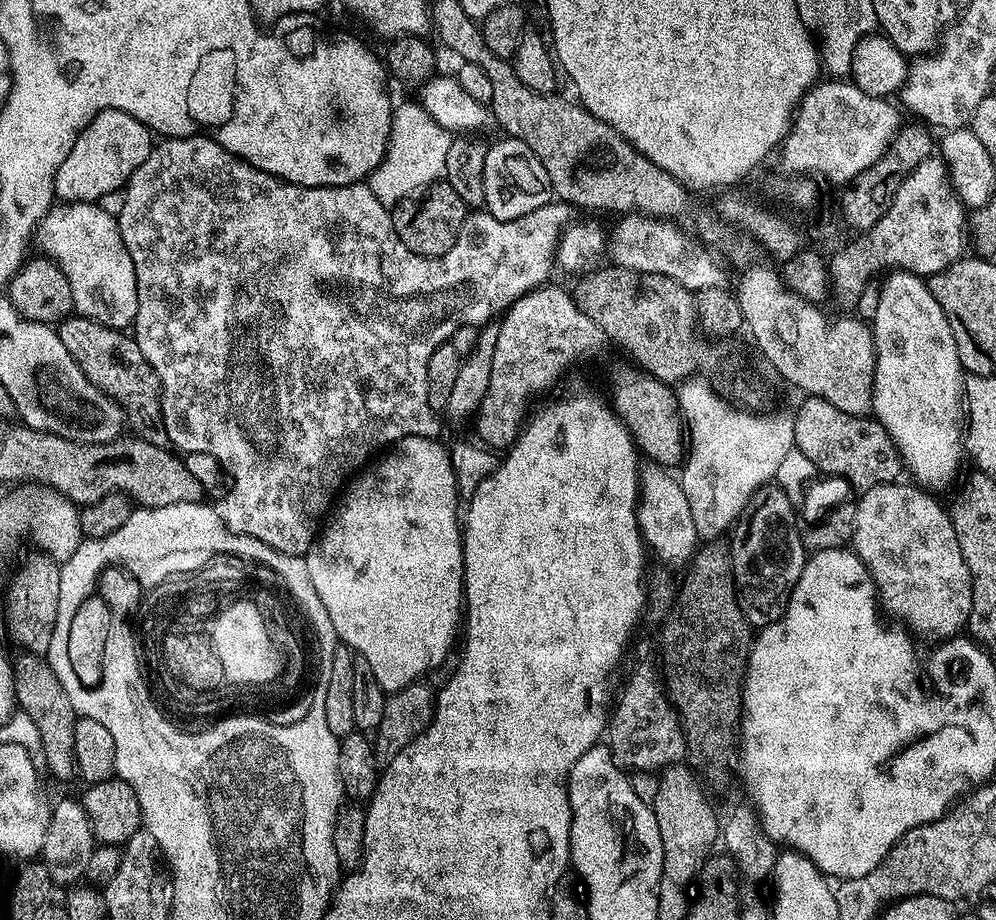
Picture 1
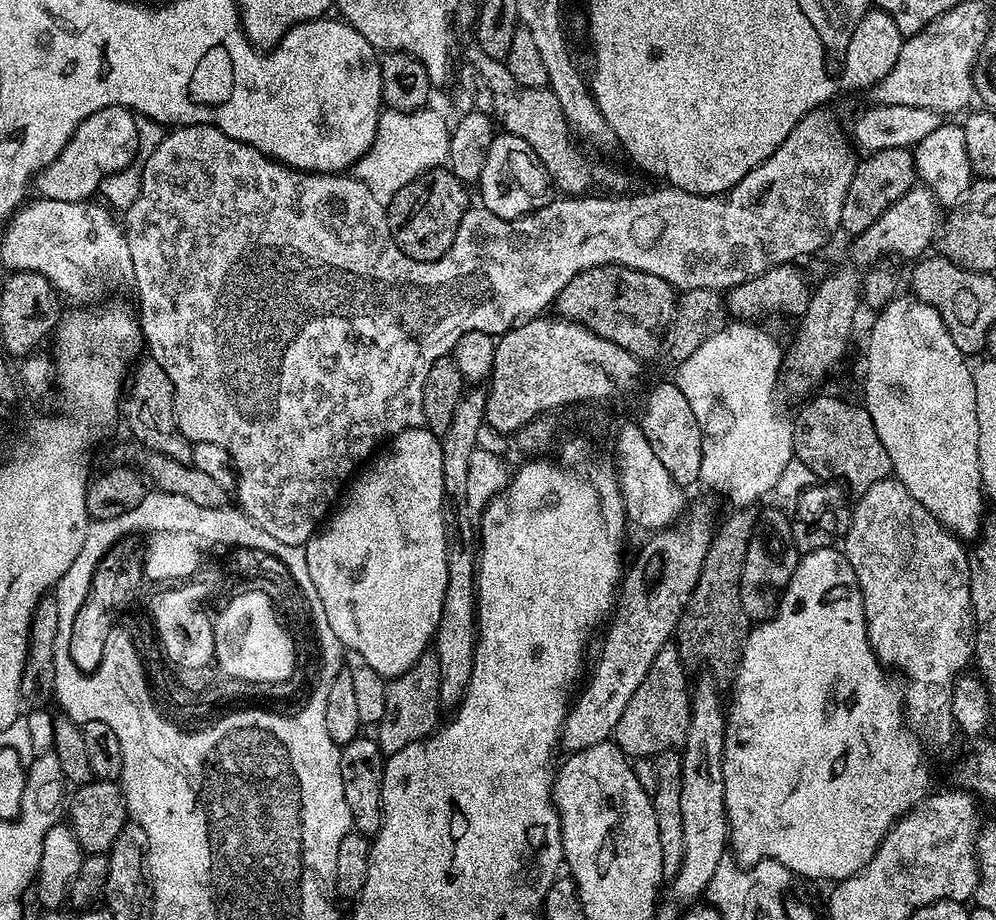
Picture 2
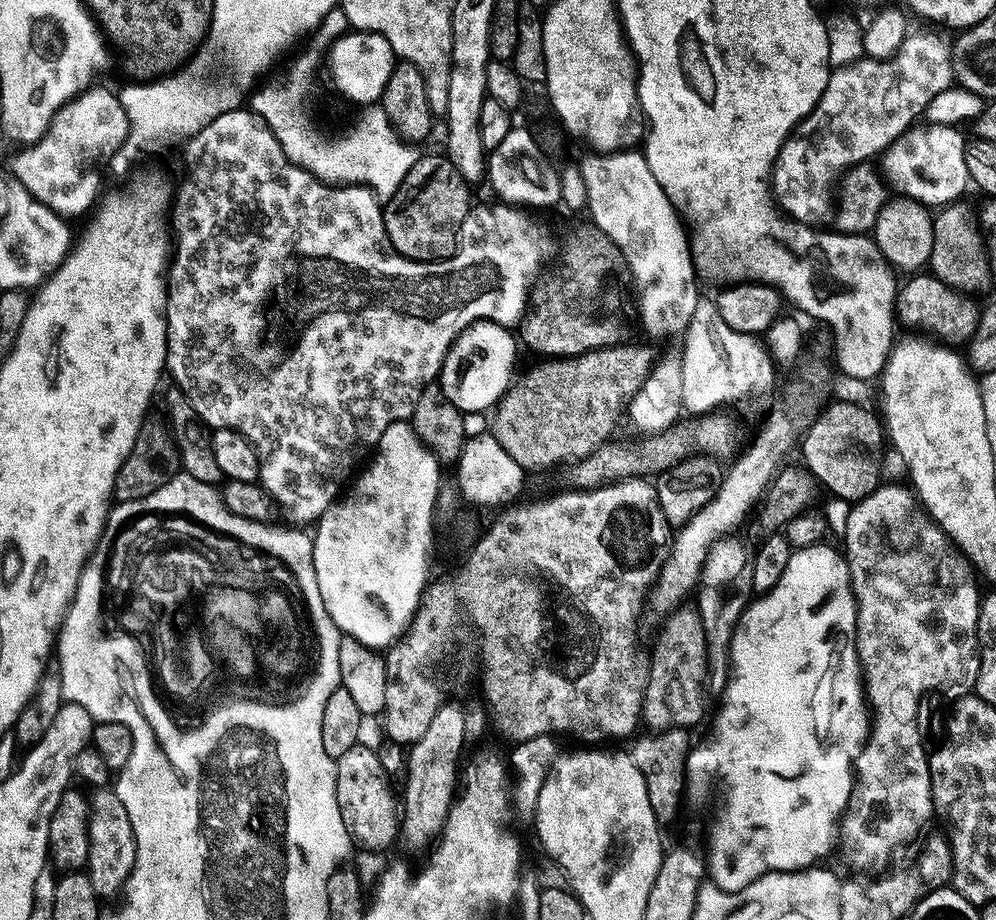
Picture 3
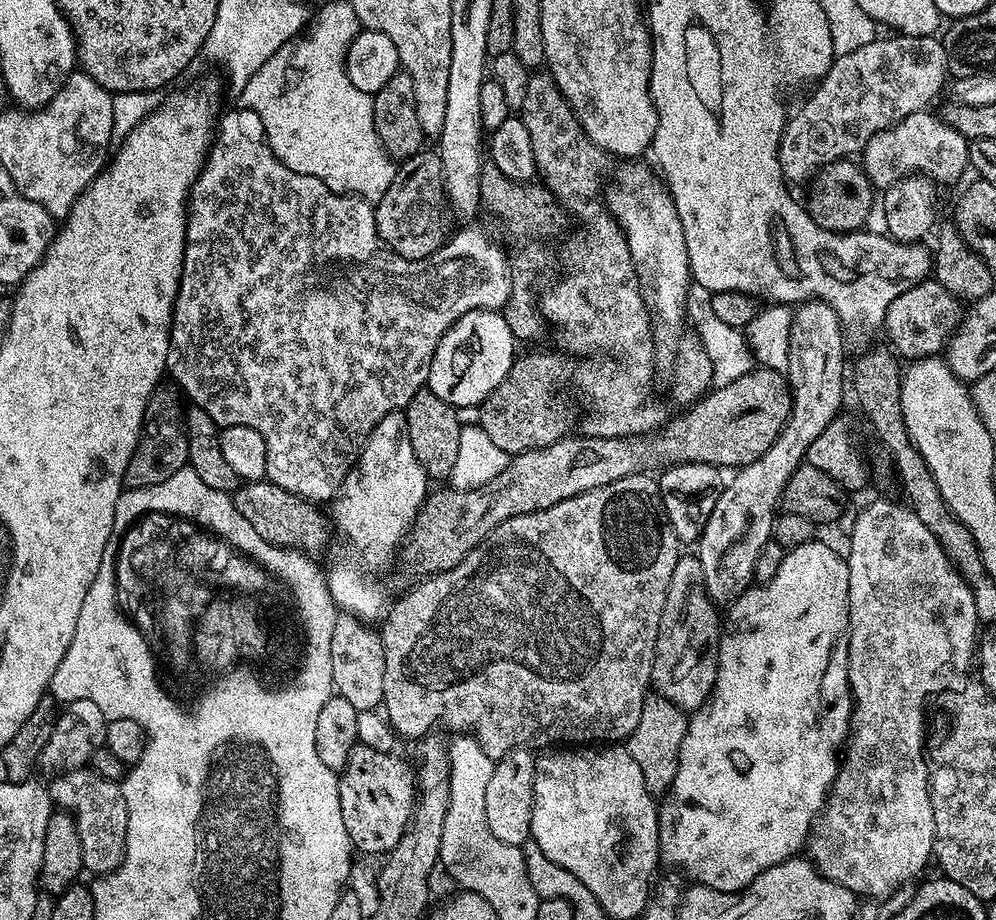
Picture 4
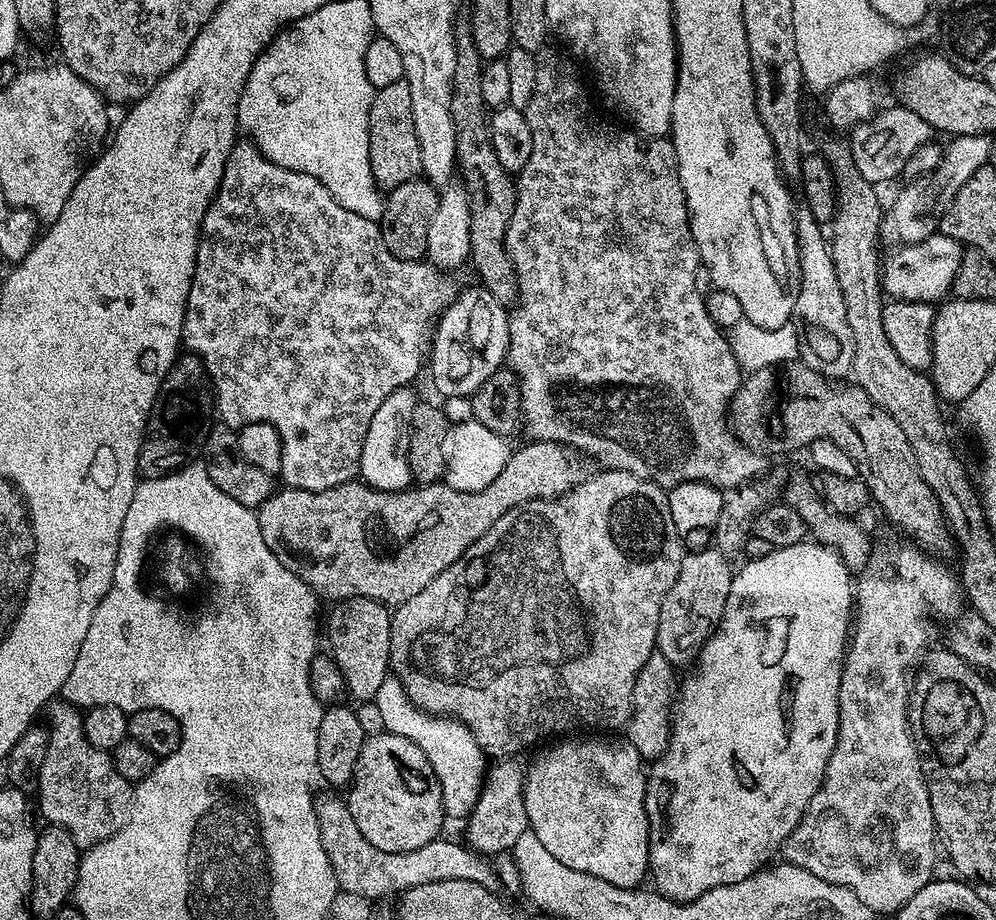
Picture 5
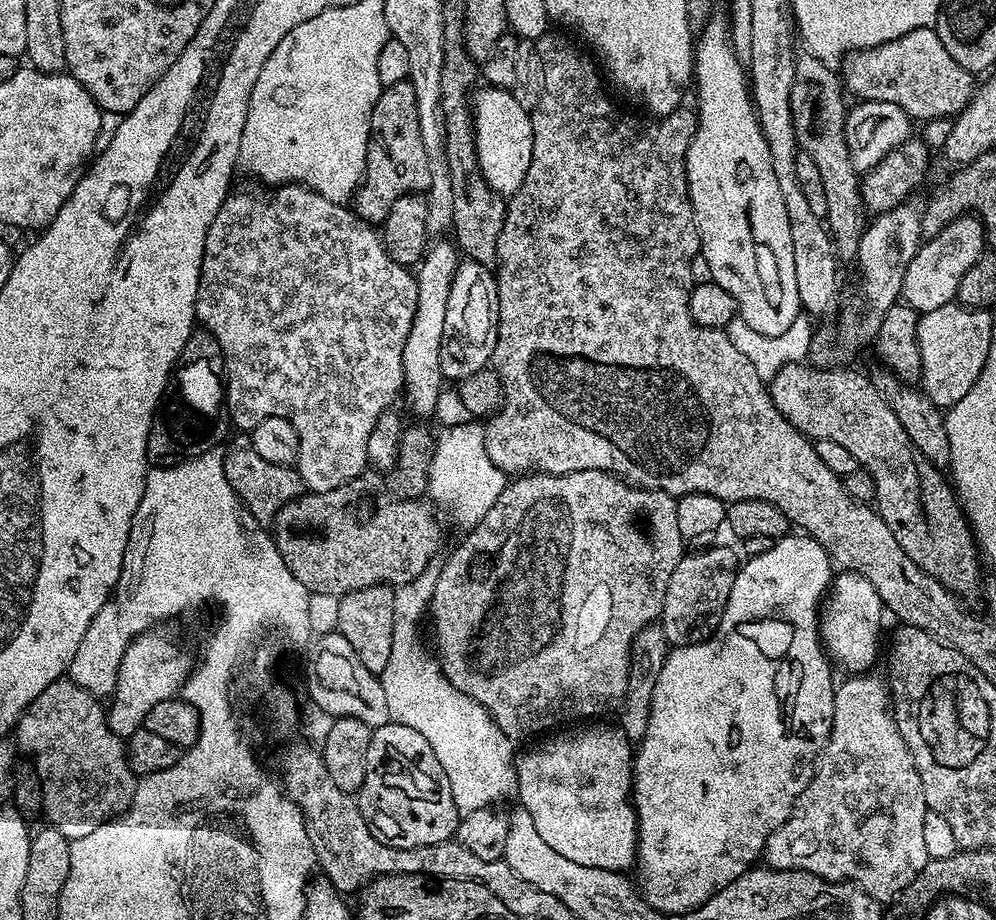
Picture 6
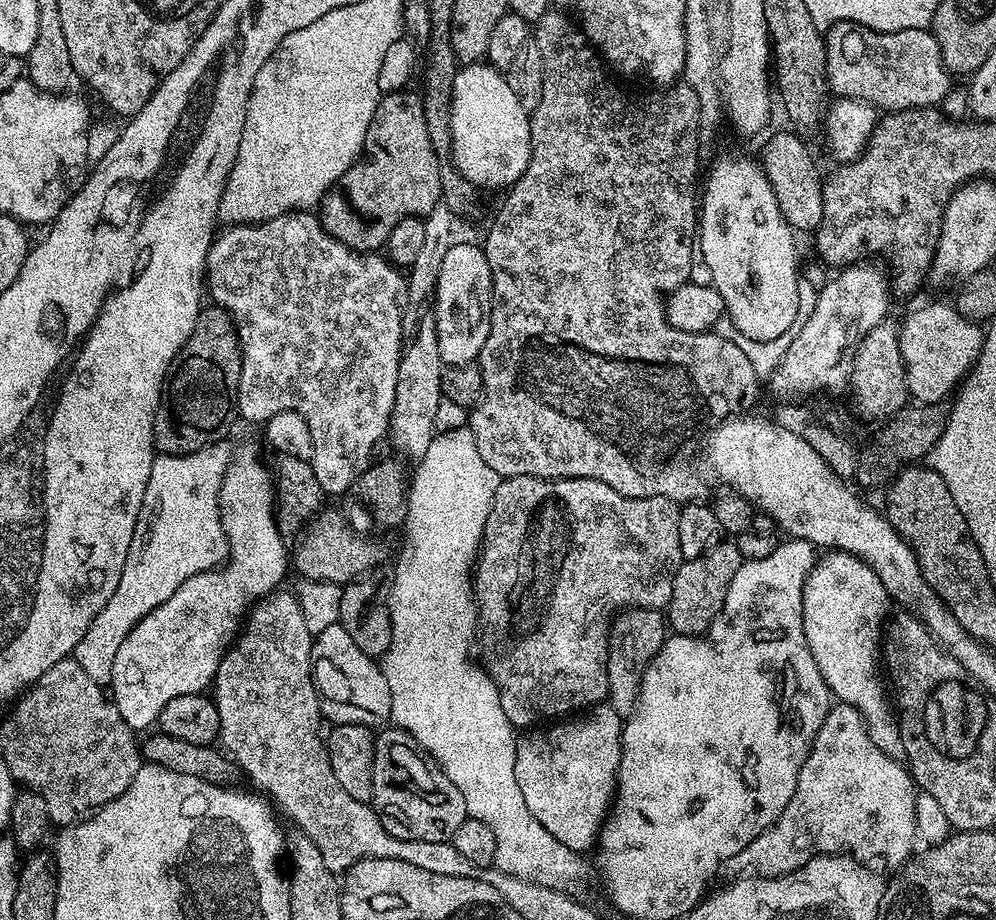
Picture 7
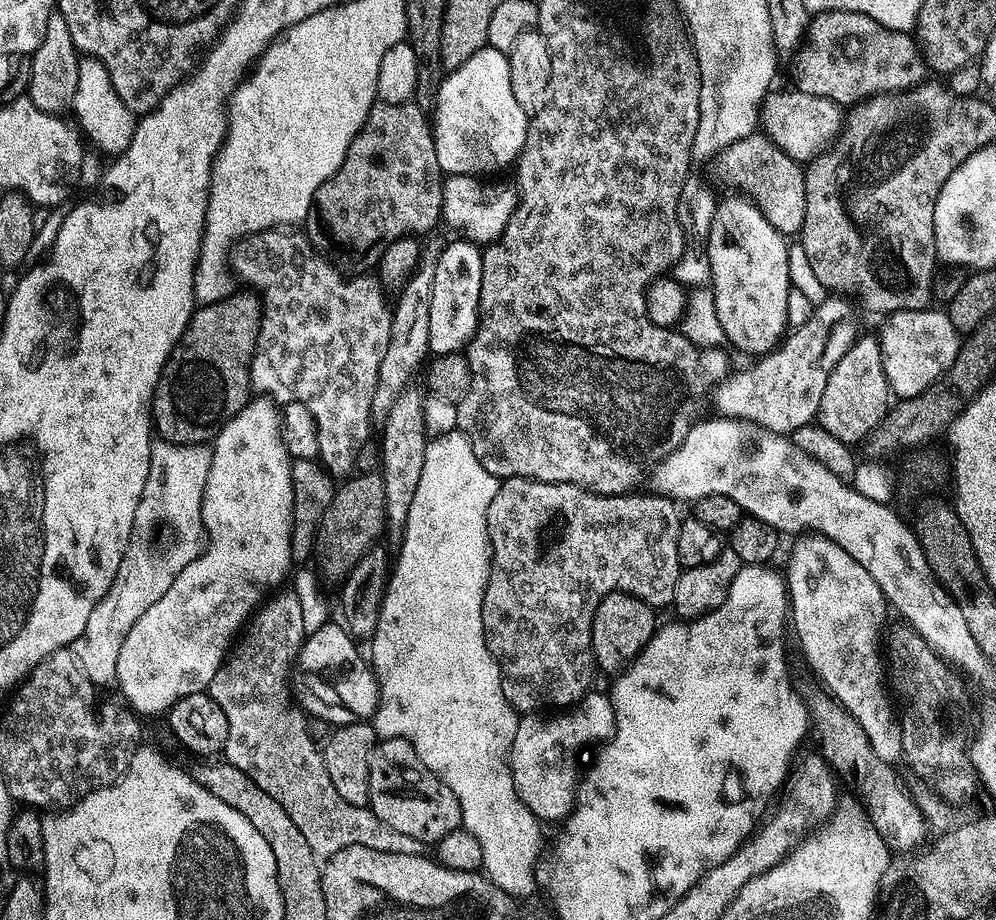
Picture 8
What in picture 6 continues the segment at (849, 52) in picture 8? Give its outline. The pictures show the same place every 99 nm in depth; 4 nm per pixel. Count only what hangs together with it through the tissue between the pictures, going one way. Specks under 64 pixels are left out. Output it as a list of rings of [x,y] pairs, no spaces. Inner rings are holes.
[[[935,27],[912,30],[877,48],[858,48],[844,57],[843,68],[843,87],[852,91],[857,101],[894,102],[916,122],[959,116],[970,102],[974,87],[973,73],[950,58]]]

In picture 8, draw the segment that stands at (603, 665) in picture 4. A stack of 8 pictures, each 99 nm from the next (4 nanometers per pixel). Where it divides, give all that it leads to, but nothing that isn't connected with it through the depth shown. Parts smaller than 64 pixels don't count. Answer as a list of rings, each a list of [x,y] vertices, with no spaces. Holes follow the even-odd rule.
[[[509,476],[500,480],[498,494],[494,494],[494,502],[490,502],[486,522],[488,523],[488,541],[492,543],[492,572],[488,575],[488,585],[484,591],[482,602],[482,626],[484,637],[488,640],[488,649],[500,663],[501,673],[506,681],[508,700],[511,701],[517,713],[538,712],[541,710],[563,710],[577,704],[593,687],[592,672],[592,623],[594,610],[598,610],[598,602],[611,592],[628,592],[631,596],[642,598],[653,609],[671,605],[674,598],[674,586],[678,586],[678,578],[682,571],[678,558],[678,530],[682,513],[679,512],[677,501],[669,500],[667,496],[647,494],[636,496],[600,496],[587,488],[579,488],[577,484],[551,484],[541,480],[531,480],[525,476]]]

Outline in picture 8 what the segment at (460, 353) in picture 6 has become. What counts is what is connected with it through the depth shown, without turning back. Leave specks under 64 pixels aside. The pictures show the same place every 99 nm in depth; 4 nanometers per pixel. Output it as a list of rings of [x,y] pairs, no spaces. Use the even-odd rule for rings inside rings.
[[[456,238],[435,257],[434,288],[430,303],[429,353],[441,356],[460,352],[467,345],[480,319],[482,252],[471,240]]]

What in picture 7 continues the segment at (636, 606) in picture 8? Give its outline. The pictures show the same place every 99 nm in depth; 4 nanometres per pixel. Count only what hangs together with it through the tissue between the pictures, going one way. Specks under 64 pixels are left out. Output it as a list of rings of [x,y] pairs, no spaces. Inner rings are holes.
[[[626,608],[611,621],[608,630],[608,698],[607,703],[621,718],[633,715],[636,700],[640,697],[640,683],[648,664],[658,654],[666,639],[666,616],[659,608]]]

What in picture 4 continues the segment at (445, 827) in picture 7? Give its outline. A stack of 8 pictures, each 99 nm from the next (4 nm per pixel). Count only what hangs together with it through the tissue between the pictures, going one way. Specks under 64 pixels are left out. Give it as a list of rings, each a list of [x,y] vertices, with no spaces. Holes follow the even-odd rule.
[[[357,742],[354,750],[350,750],[350,758],[339,773],[340,805],[342,806],[342,822],[346,826],[346,834],[352,839],[353,849],[364,852],[381,852],[387,854],[404,837],[404,832],[412,823],[412,813],[418,803],[418,776],[403,760],[400,754],[383,753],[370,746]]]

